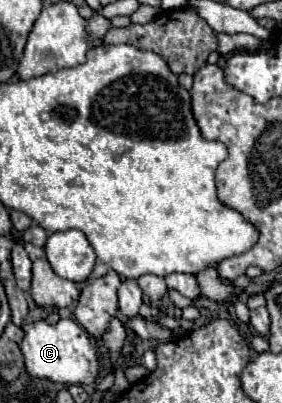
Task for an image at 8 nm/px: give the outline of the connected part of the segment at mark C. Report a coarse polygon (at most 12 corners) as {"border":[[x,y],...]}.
{"border":[[72,319],[24,323],[34,379],[92,385],[98,351]]}

